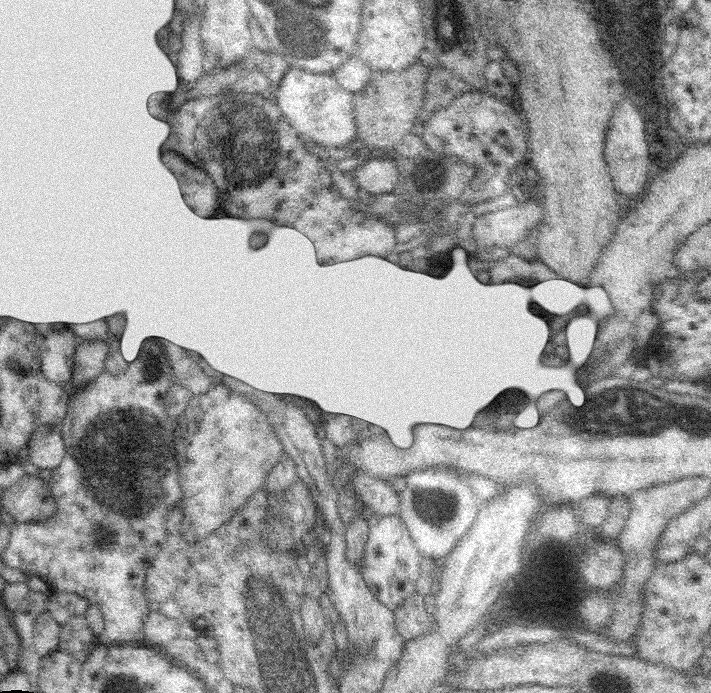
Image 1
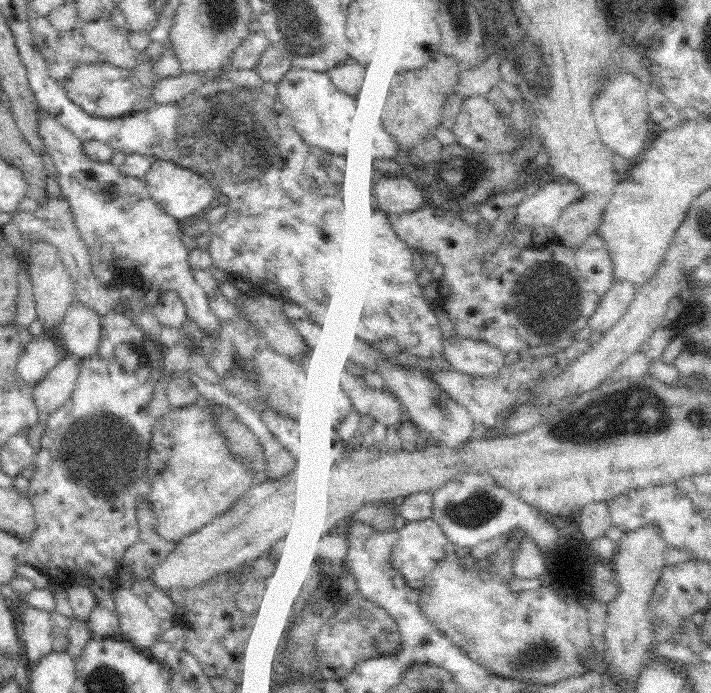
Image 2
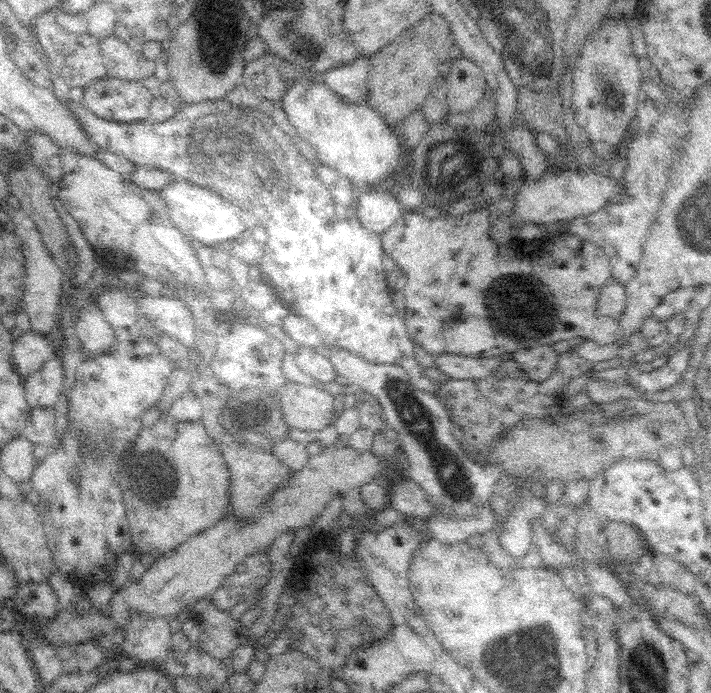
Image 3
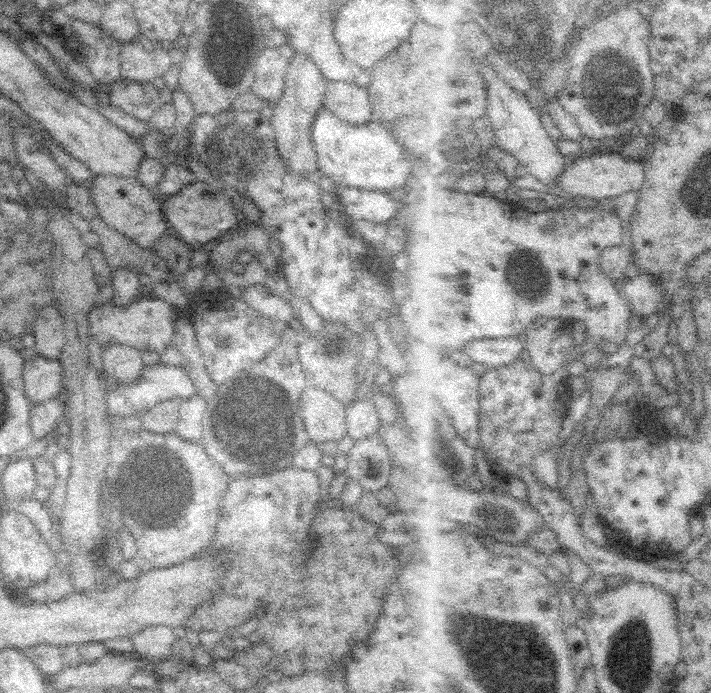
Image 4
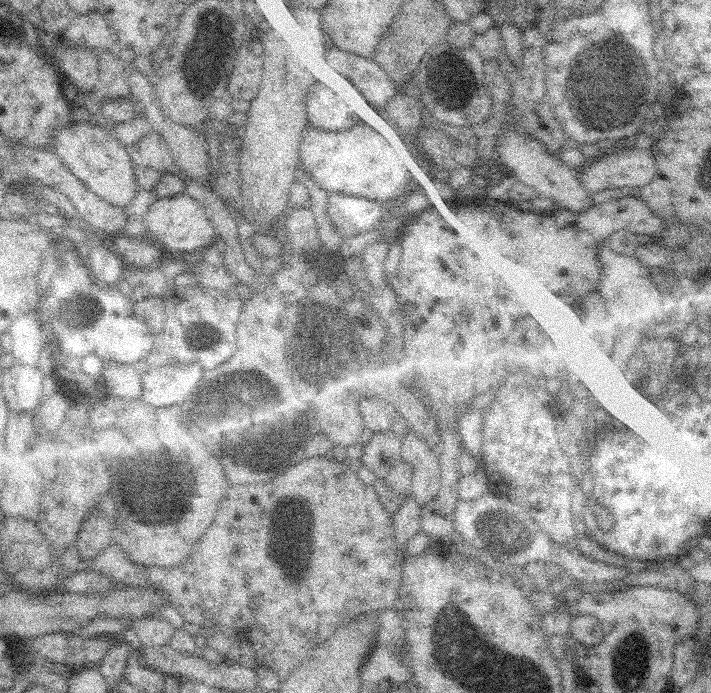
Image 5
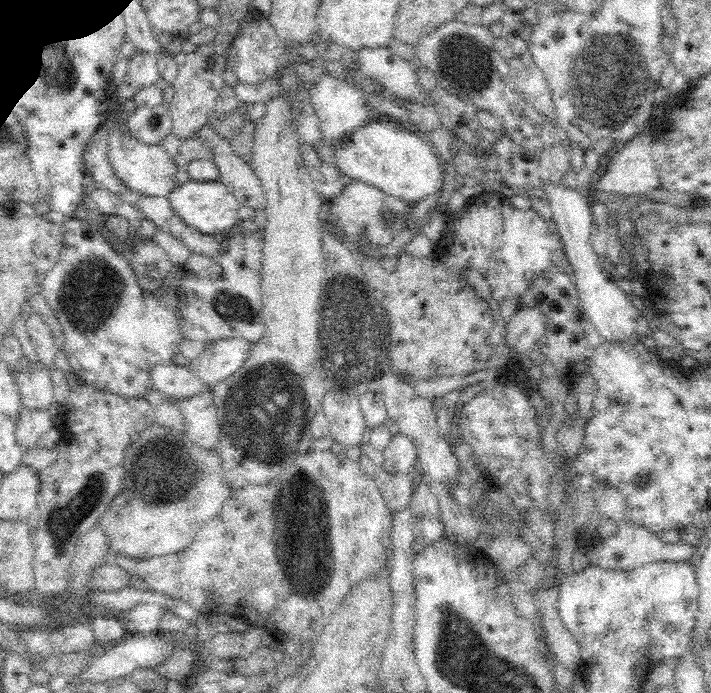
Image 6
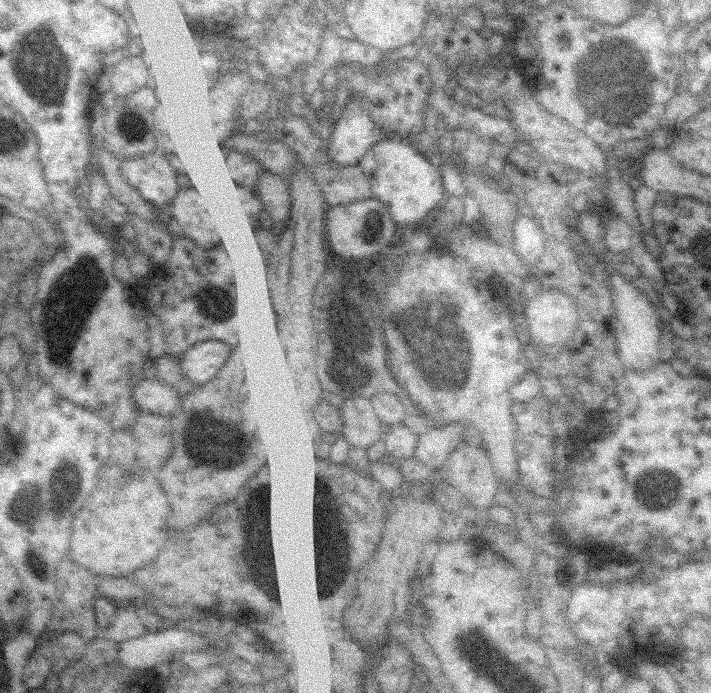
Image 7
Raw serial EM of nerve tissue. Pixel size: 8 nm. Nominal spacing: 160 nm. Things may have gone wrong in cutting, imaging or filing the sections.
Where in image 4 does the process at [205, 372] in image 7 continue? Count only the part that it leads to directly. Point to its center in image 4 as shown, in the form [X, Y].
[161, 383]

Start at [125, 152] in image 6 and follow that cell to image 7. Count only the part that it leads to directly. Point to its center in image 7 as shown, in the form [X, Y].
[154, 178]

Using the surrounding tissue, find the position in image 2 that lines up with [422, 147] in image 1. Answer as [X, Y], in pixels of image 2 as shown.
[439, 163]

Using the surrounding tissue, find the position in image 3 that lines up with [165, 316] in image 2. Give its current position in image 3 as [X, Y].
[180, 326]

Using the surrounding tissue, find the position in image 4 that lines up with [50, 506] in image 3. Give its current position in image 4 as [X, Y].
[55, 513]

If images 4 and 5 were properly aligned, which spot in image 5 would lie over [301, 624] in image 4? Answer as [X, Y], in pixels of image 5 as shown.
[297, 627]

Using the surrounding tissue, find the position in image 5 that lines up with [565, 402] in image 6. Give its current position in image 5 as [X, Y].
[569, 424]

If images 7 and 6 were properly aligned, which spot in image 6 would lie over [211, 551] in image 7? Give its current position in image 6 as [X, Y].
[245, 539]

